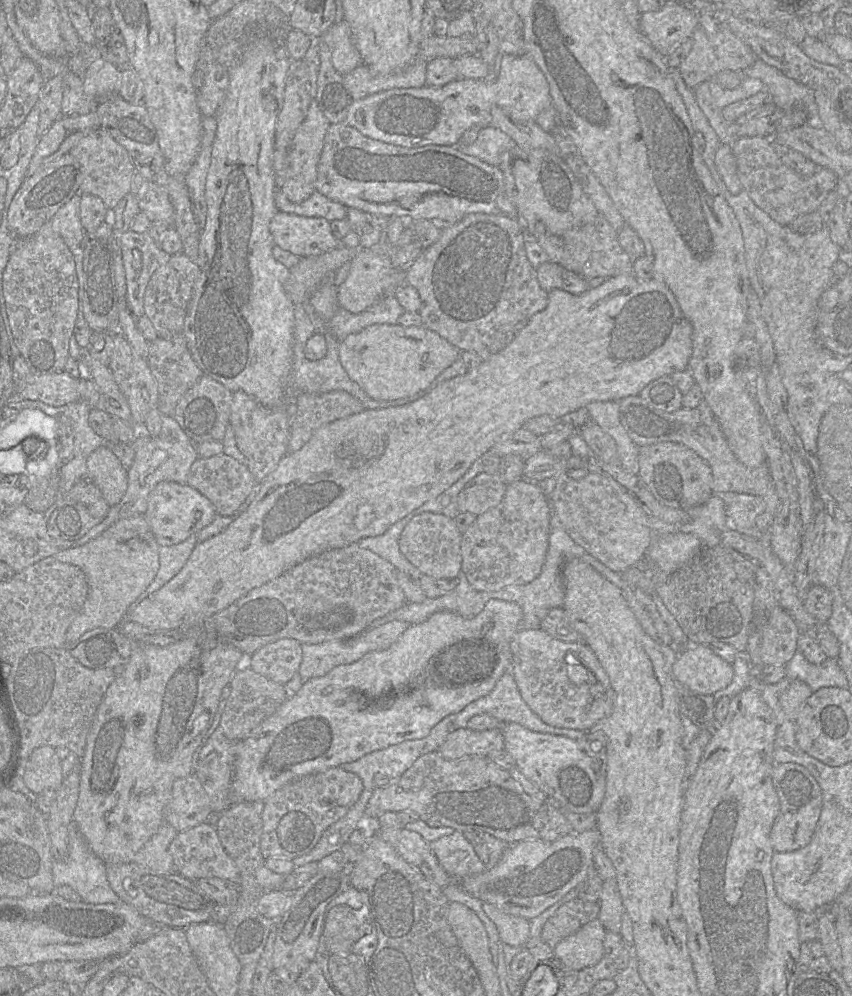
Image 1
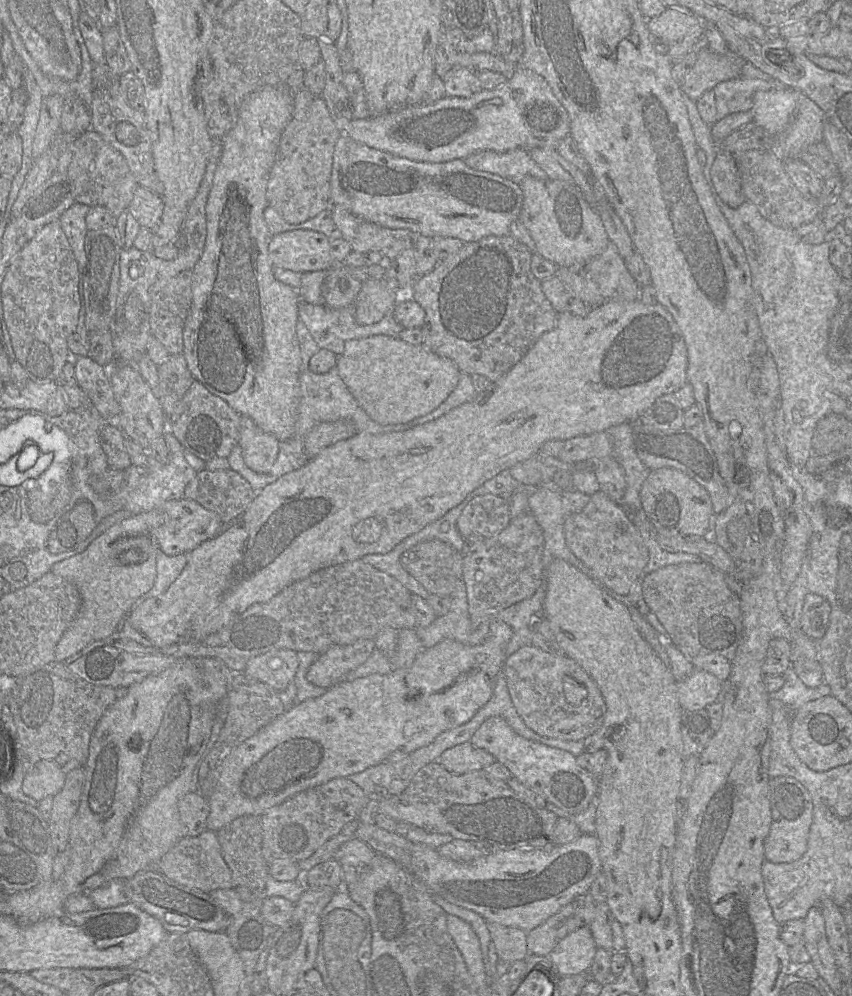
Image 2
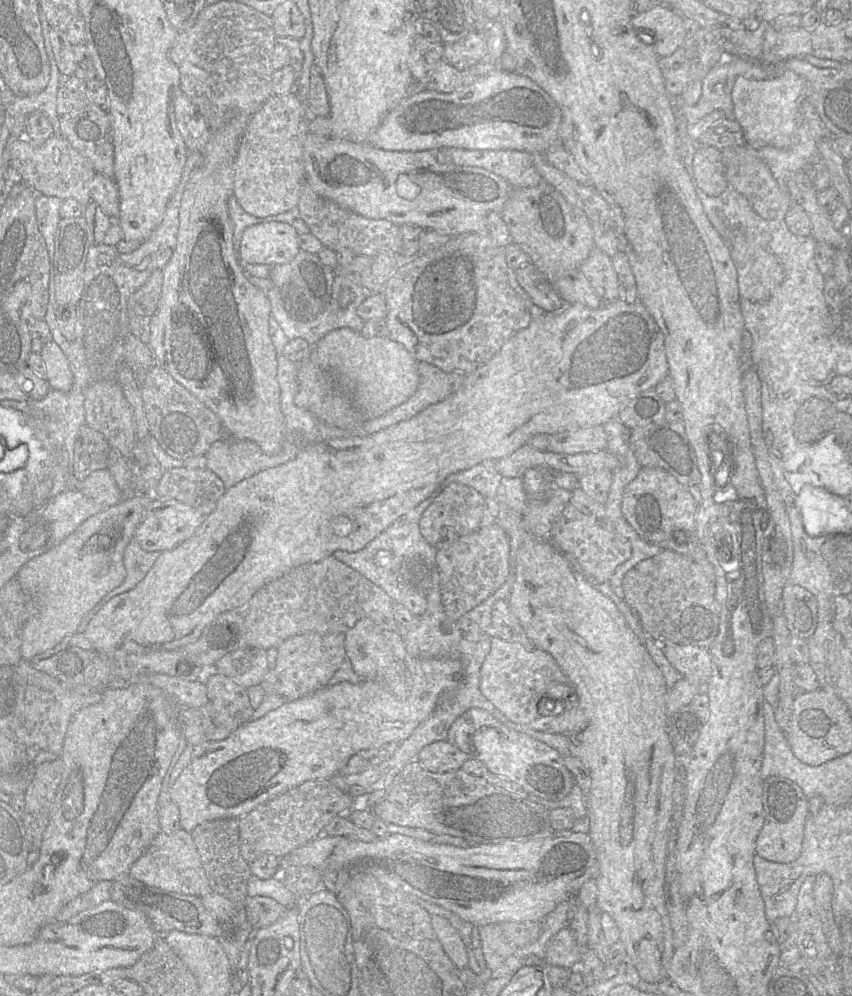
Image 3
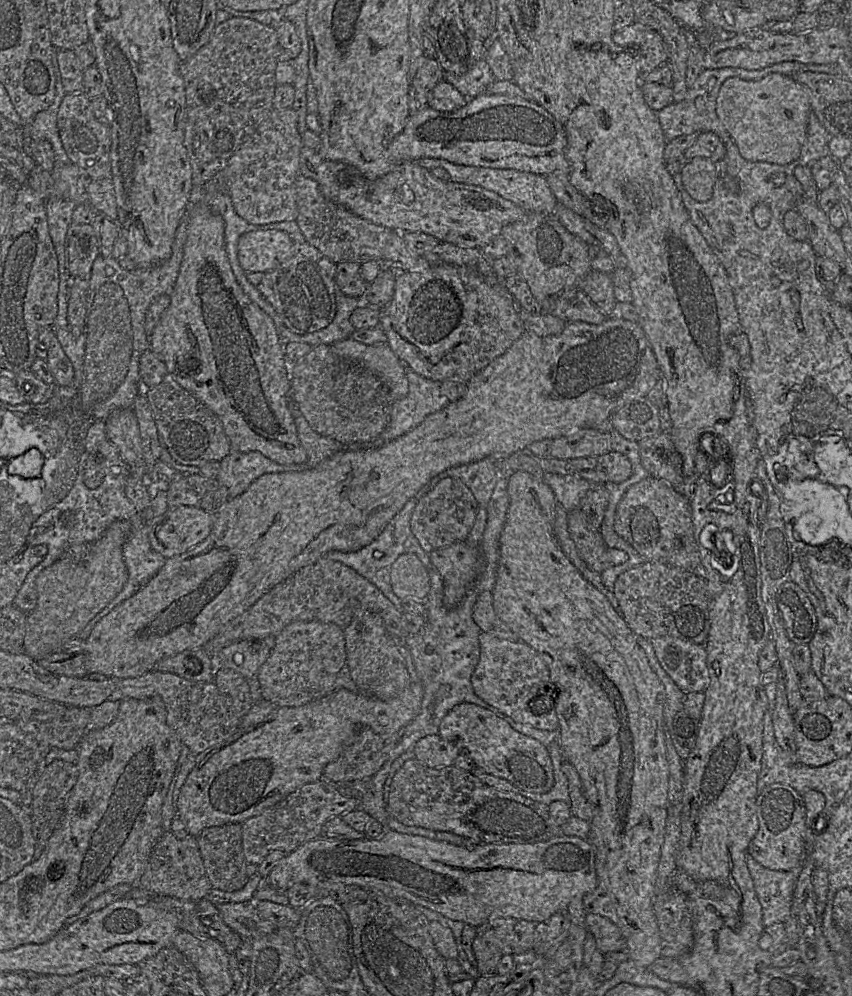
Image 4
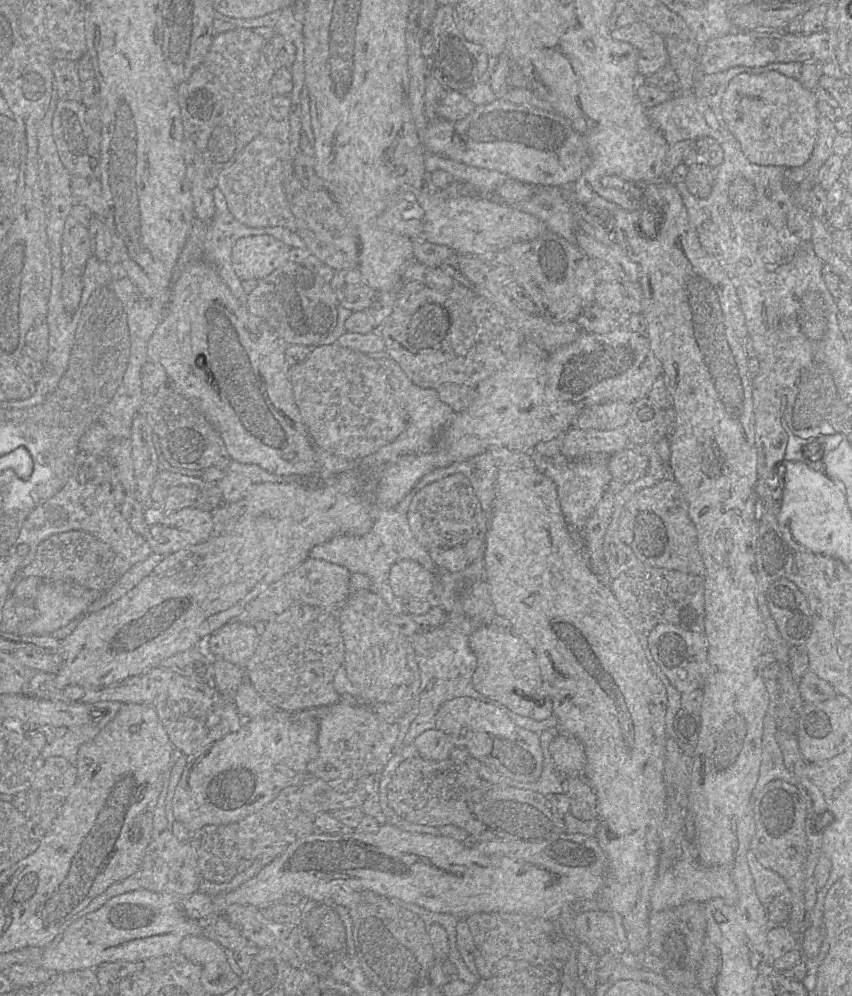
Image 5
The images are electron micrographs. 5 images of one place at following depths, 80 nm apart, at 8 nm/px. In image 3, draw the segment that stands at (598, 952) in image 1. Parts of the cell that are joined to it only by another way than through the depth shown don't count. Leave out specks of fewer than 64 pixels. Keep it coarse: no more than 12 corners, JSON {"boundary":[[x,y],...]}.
{"boundary":[[570,928],[548,944],[553,966],[577,969],[582,947]]}

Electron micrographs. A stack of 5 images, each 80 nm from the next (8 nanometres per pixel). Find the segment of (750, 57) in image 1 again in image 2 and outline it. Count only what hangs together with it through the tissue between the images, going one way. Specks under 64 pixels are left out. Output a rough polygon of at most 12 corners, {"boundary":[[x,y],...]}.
{"boundary":[[700,44],[674,60],[682,93],[697,101],[737,78],[744,58]]}

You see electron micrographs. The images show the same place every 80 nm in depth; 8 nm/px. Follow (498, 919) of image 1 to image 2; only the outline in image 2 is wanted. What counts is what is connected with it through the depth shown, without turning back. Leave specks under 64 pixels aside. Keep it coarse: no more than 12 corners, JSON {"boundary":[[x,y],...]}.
{"boundary":[[490,920],[498,975],[526,957],[522,928]]}

